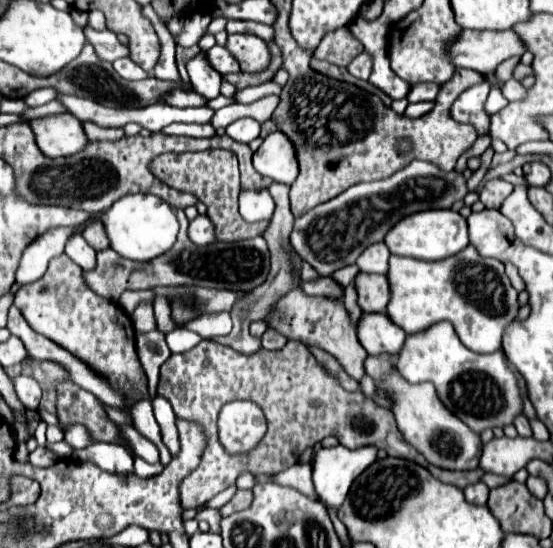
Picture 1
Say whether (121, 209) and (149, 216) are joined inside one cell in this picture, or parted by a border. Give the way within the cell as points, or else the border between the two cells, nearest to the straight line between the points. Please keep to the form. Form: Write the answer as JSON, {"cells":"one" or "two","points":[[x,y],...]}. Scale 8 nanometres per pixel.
{"cells":"one","points":[[122,210]]}

